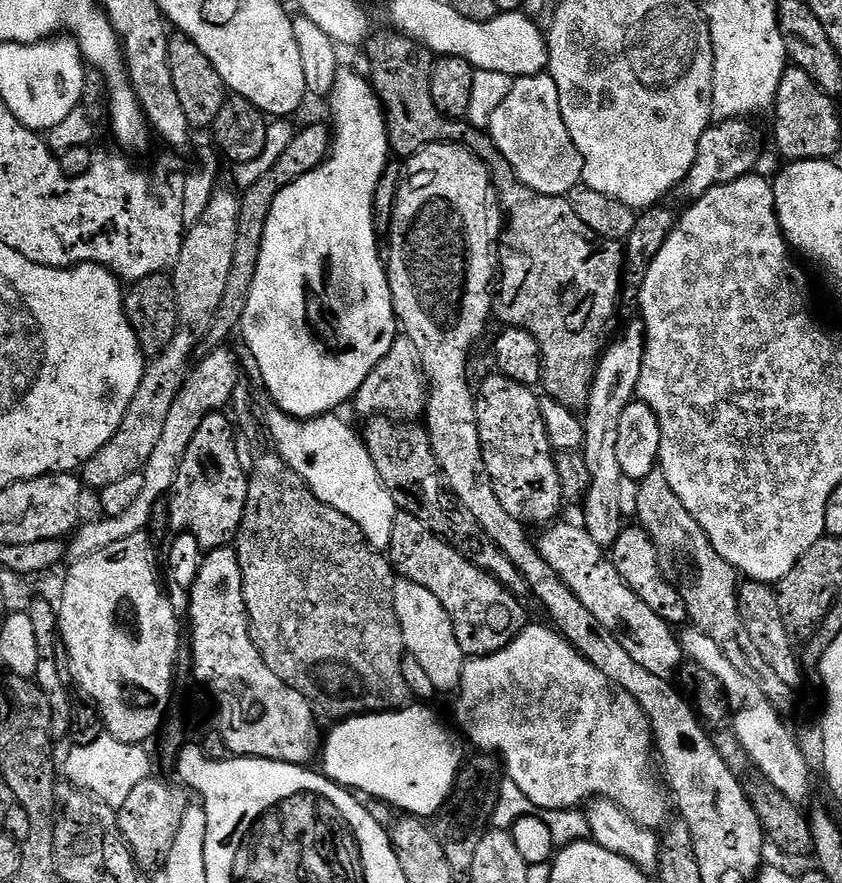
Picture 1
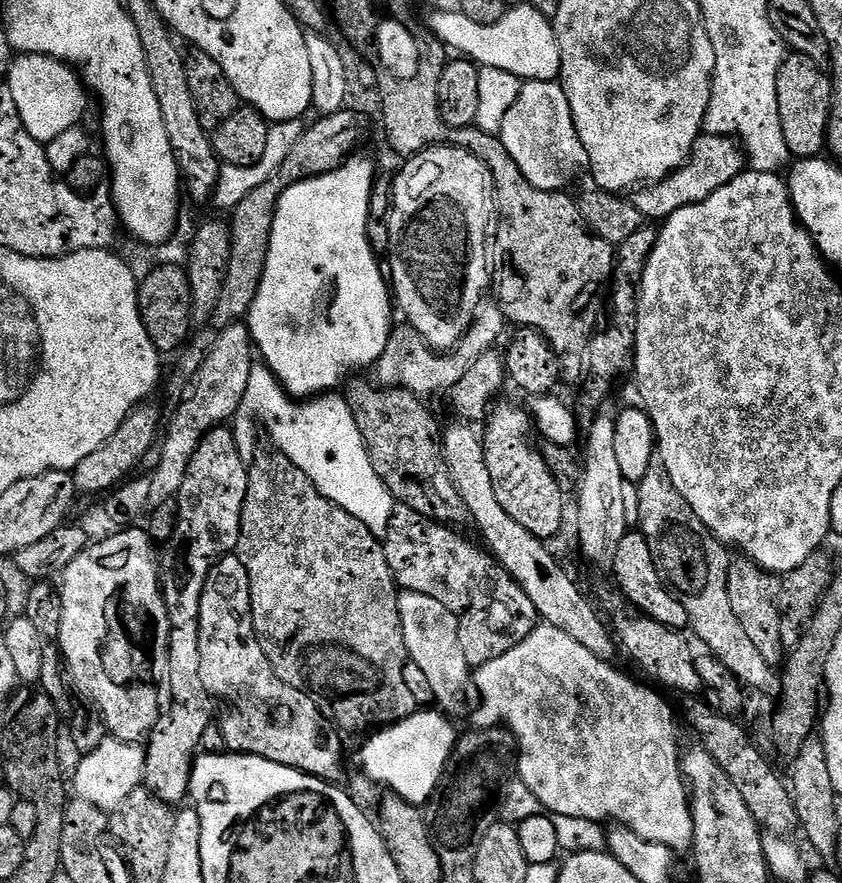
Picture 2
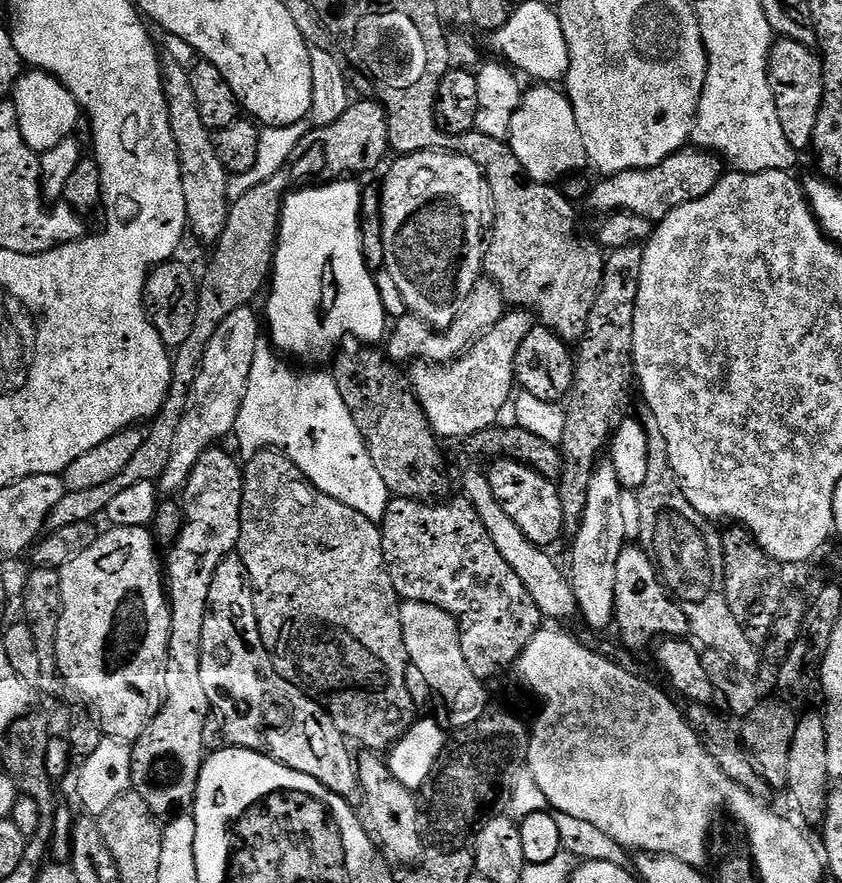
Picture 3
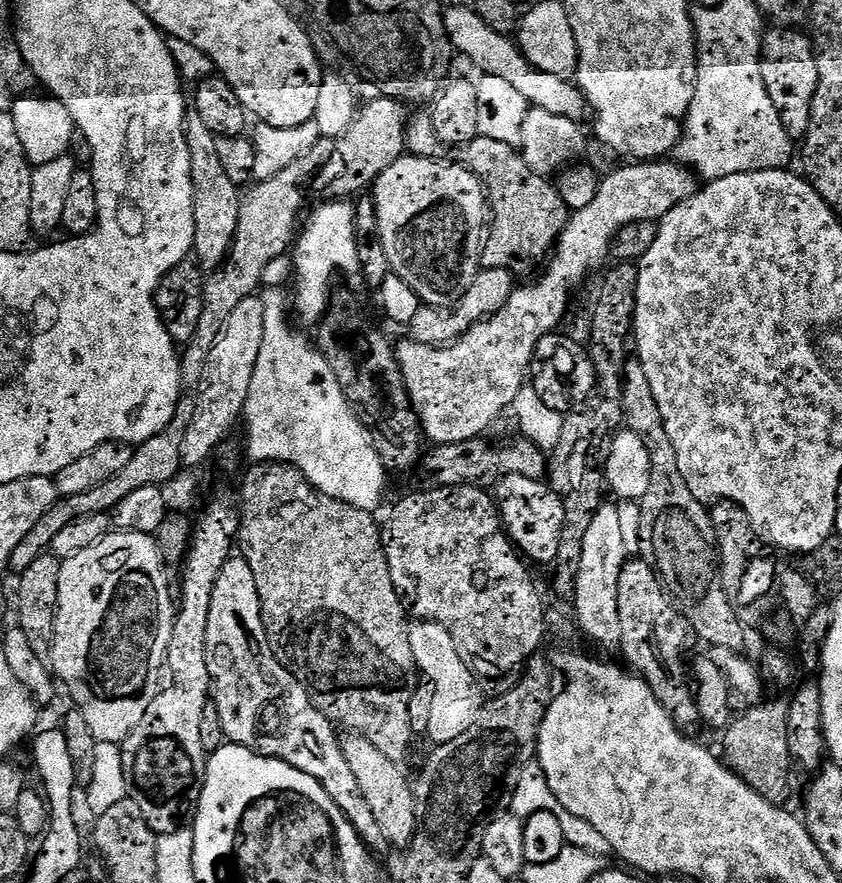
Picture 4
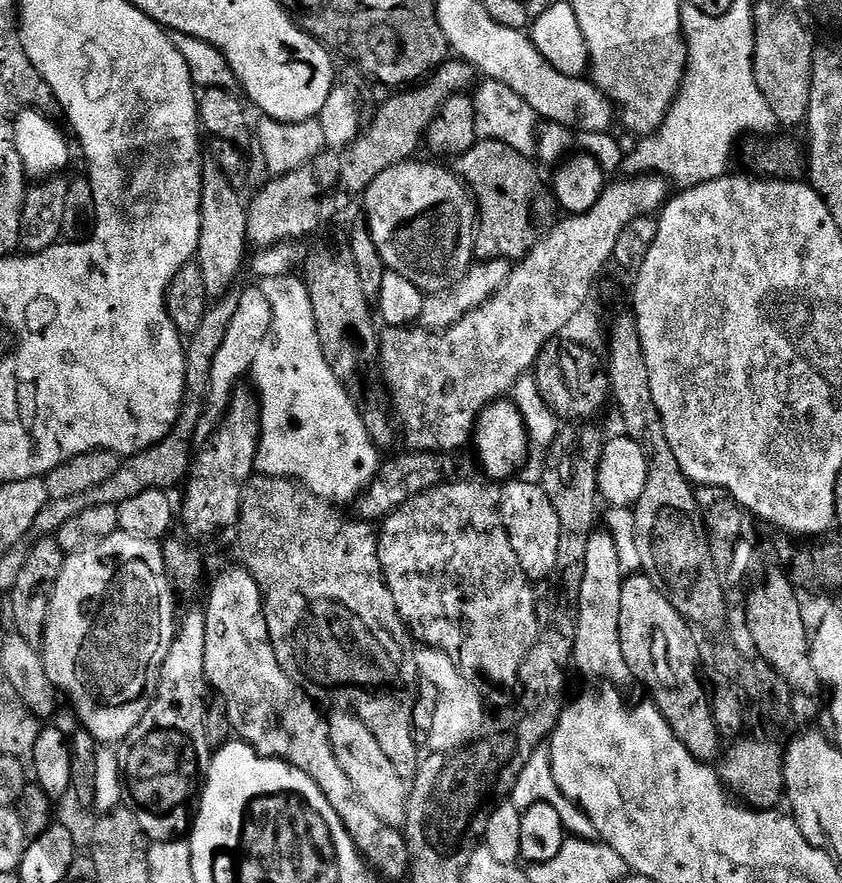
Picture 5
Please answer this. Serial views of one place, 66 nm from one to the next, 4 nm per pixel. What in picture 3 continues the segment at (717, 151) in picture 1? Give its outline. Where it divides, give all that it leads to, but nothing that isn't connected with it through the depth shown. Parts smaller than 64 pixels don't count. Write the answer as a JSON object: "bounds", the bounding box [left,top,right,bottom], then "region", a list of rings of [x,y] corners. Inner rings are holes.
{"bounds":[590,146,726,222],"region":[[[685,146],[653,168],[630,170],[601,179],[601,184],[591,189],[590,201],[592,200],[592,208],[596,212],[633,212],[647,220],[659,222],[678,210],[678,206],[686,206],[686,202],[698,202],[698,198],[706,198],[706,194],[710,194],[710,190],[718,186],[720,177],[725,172],[726,165],[717,153]]]}

